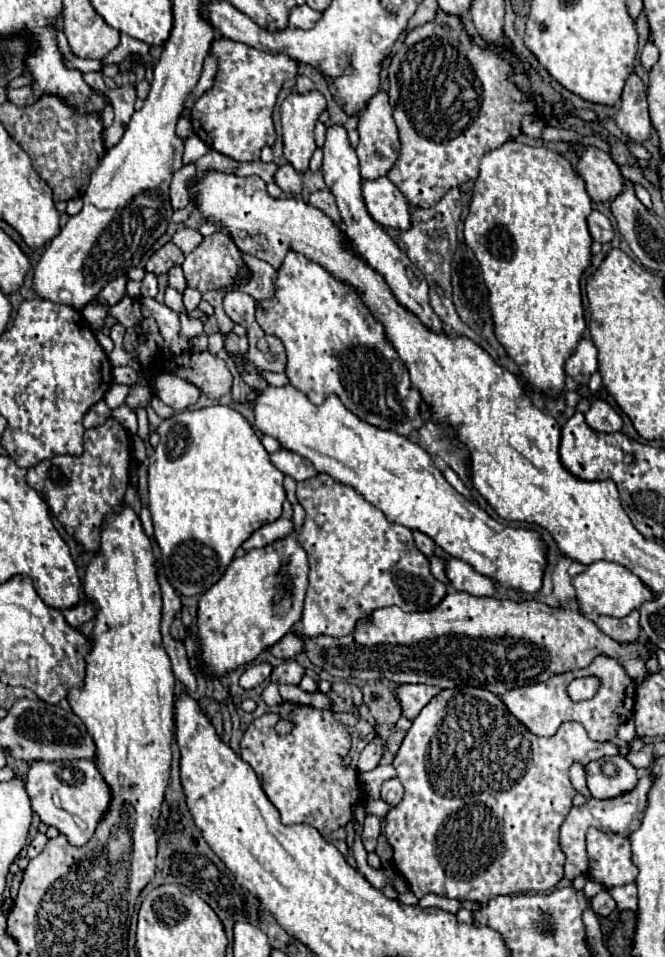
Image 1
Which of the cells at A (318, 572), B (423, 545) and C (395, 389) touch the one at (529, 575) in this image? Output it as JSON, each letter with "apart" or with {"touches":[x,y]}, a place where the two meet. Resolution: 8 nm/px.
{"A":{"touches":[367,500]},"B":{"touches":[426,535]},"C":{"touches":[347,409]}}

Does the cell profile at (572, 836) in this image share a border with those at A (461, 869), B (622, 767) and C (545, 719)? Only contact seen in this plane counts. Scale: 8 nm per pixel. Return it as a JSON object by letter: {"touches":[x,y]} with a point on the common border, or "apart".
{"A":{"touches":[559,842]},"B":{"touches":[620,795]},"C":"apart"}

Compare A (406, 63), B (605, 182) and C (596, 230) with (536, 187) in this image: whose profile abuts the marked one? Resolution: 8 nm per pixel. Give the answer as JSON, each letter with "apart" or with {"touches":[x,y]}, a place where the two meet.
{"A":{"touches":[489,152]},"B":{"touches":[585,186]},"C":{"touches":[587,224]}}

